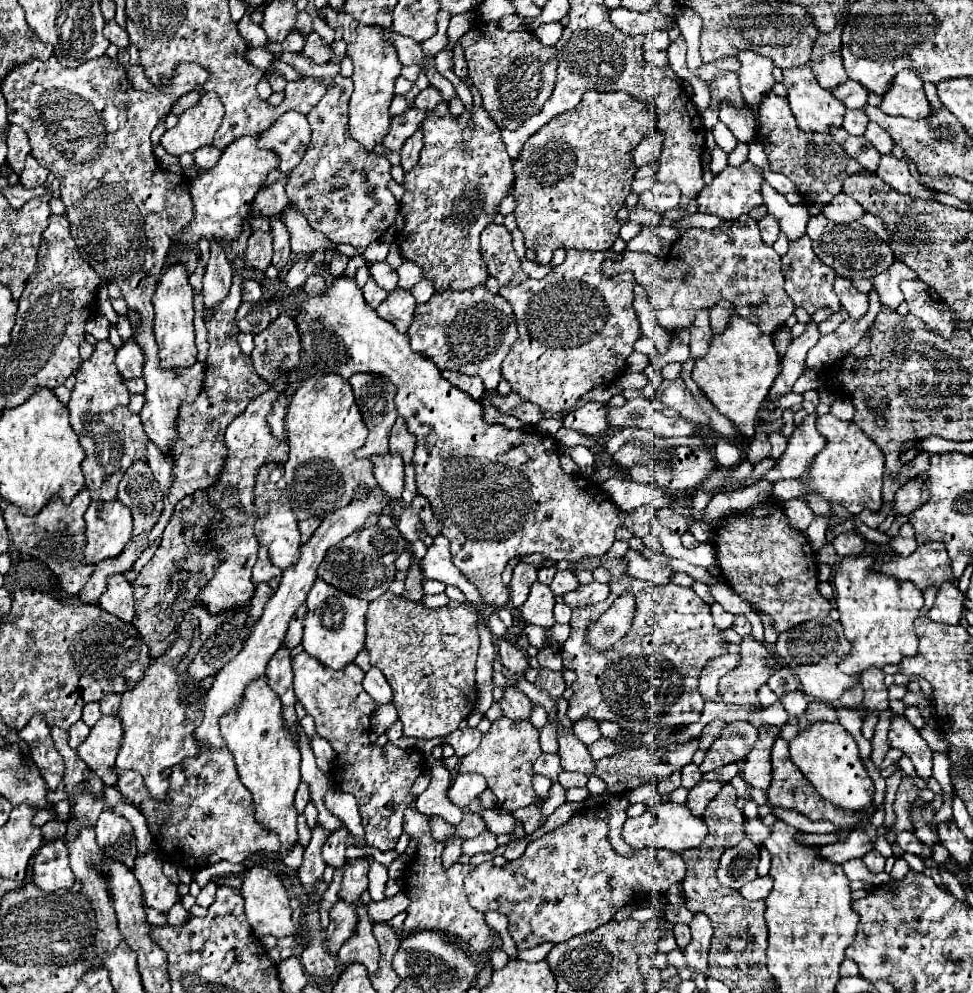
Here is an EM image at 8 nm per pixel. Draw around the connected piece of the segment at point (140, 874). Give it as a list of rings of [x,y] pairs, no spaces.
[[[146,853],[144,857],[136,859],[134,875],[144,891],[144,903],[160,913],[168,913],[174,903],[180,901],[178,885],[174,885],[162,873],[162,857],[156,853]]]

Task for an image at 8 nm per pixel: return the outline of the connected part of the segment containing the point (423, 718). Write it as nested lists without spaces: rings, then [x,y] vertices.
[[[392,591],[370,603],[366,611],[366,649],[372,667],[384,673],[394,691],[394,705],[408,737],[450,735],[476,709],[476,655],[480,647],[476,619],[476,605],[428,609],[420,601],[404,599]]]

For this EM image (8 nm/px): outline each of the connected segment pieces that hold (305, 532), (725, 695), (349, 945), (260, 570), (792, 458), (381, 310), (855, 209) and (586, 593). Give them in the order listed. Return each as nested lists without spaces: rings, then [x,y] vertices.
[[[306,519],[306,521],[300,521],[300,533],[302,533],[302,543],[306,543],[312,535],[314,535],[314,531],[318,529],[318,525],[320,525],[320,521],[316,521],[316,519]]]
[[[746,635],[740,647],[742,663],[719,680],[718,694],[726,704],[760,707],[758,691],[772,677],[778,659],[772,647],[758,643],[752,635]]]
[[[358,903],[358,927],[356,927],[356,935],[346,941],[346,945],[340,949],[338,953],[338,959],[344,963],[344,965],[350,965],[354,961],[366,965],[368,973],[374,975],[378,973],[380,965],[380,951],[378,951],[378,941],[374,939],[372,935],[372,921],[366,913],[366,905]]]
[[[260,547],[258,551],[258,561],[256,565],[252,567],[252,581],[258,585],[260,581],[268,583],[272,589],[276,589],[280,585],[280,577],[282,577],[282,571],[278,567],[274,567],[268,559],[268,553],[266,553],[266,547]]]
[[[808,415],[788,439],[788,449],[778,459],[778,465],[766,473],[766,481],[776,483],[780,479],[798,479],[812,463],[816,453],[824,447],[824,443],[826,439],[816,431],[816,417]]]
[[[394,289],[388,295],[388,299],[378,305],[376,313],[382,319],[390,321],[398,331],[406,333],[410,327],[410,321],[414,317],[414,309],[416,309],[416,305],[414,305],[412,293],[406,289]]]
[[[840,193],[836,195],[836,199],[832,203],[828,203],[822,211],[824,217],[828,217],[830,221],[834,223],[840,223],[840,225],[848,225],[852,221],[858,221],[866,211],[862,209],[862,205],[858,205],[850,195],[846,193]]]
[[[594,581],[594,583],[590,583],[590,585],[580,585],[580,587],[578,587],[576,591],[572,591],[572,593],[566,593],[566,595],[562,597],[562,601],[564,601],[568,607],[576,609],[576,607],[582,607],[582,605],[600,603],[600,601],[604,601],[604,599],[608,597],[608,593],[610,593],[610,587],[608,587],[608,585],[602,585],[602,583]]]

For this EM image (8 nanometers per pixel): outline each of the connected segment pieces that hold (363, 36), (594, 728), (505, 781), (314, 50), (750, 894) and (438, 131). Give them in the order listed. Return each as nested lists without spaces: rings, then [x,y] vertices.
[[[324,9],[328,25],[332,29],[344,29],[344,41],[348,43],[348,55],[354,63],[354,93],[350,99],[350,135],[362,143],[368,151],[374,149],[382,137],[386,137],[386,129],[390,127],[390,103],[394,99],[394,83],[400,77],[402,63],[398,61],[398,53],[392,43],[386,39],[384,29],[374,29],[372,25],[362,25],[348,13],[336,13],[334,9]]]
[[[588,717],[582,719],[582,721],[576,721],[572,729],[574,729],[574,735],[586,745],[590,745],[590,743],[594,743],[602,737],[600,729],[598,729],[598,723],[594,719],[588,719]]]
[[[500,717],[498,721],[492,723],[490,731],[484,733],[480,747],[462,757],[458,771],[476,771],[484,775],[488,787],[498,797],[498,807],[508,813],[514,813],[520,807],[528,807],[536,799],[536,793],[532,789],[532,775],[534,775],[532,765],[540,755],[542,749],[538,743],[538,731],[530,721],[516,723],[508,717]]]
[[[310,33],[306,35],[306,45],[302,51],[306,57],[310,57],[316,63],[326,63],[334,57],[334,51],[328,43],[324,43],[324,39],[318,33]]]
[[[766,875],[766,877],[756,877],[748,885],[744,885],[740,893],[748,901],[758,901],[758,899],[766,899],[770,895],[770,889],[772,889],[772,877]]]
[[[472,105],[458,115],[454,121],[452,113],[446,115],[428,115],[422,123],[424,147],[420,161],[412,171],[404,175],[404,197],[400,201],[400,215],[404,217],[404,227],[400,231],[402,239],[396,243],[402,249],[406,261],[416,263],[422,269],[424,279],[434,283],[434,291],[466,291],[478,285],[484,285],[488,275],[486,261],[480,253],[480,233],[490,225],[498,213],[500,199],[504,199],[514,183],[512,159],[502,145],[502,135],[498,125],[486,113],[484,107]]]

